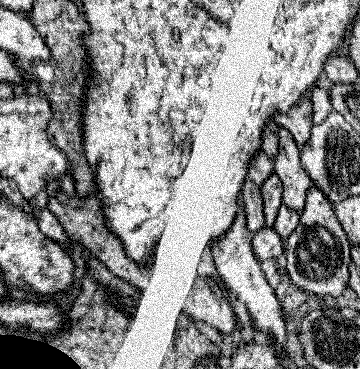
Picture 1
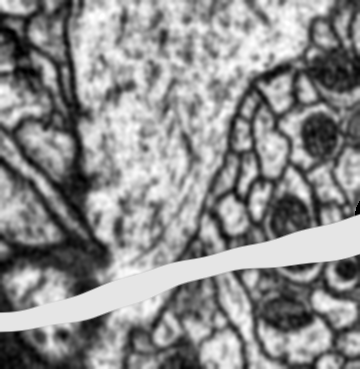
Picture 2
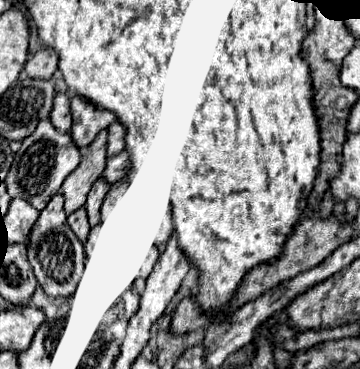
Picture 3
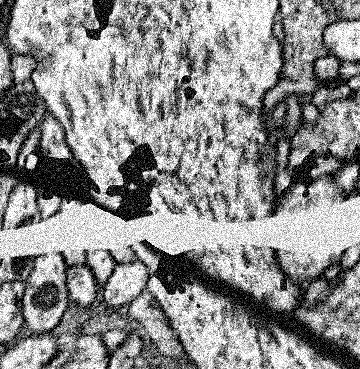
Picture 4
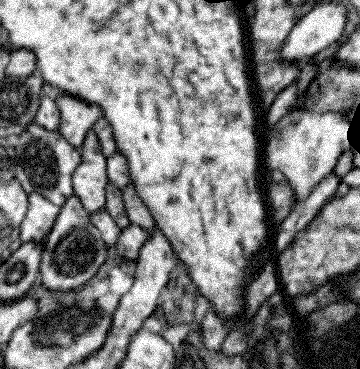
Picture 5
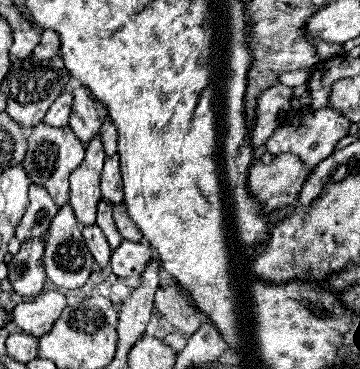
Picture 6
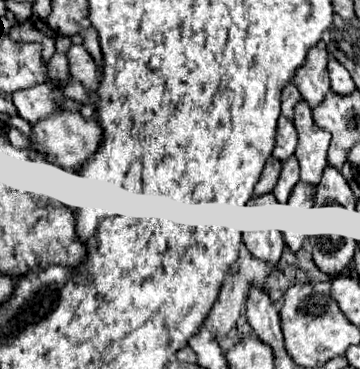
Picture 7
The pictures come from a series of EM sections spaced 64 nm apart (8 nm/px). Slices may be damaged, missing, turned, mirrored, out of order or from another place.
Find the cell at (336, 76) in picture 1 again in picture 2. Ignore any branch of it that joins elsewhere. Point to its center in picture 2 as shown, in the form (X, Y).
(321, 34)

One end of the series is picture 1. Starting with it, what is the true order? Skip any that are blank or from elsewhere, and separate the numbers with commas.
1, 3, 5, 2, 6, 7, 4

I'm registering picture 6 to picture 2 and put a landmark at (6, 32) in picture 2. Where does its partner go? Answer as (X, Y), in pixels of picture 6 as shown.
(331, 63)

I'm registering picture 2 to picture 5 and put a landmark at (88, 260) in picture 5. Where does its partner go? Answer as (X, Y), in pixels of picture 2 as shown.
(274, 228)

